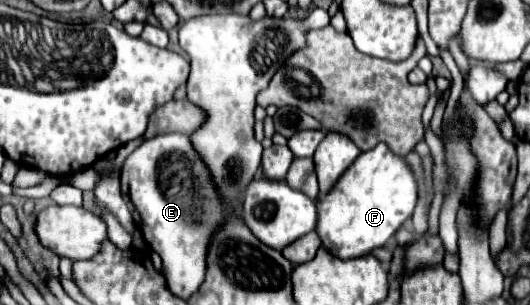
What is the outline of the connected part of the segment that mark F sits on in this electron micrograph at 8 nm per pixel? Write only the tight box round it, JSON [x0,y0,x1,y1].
[316,144,416,260]

